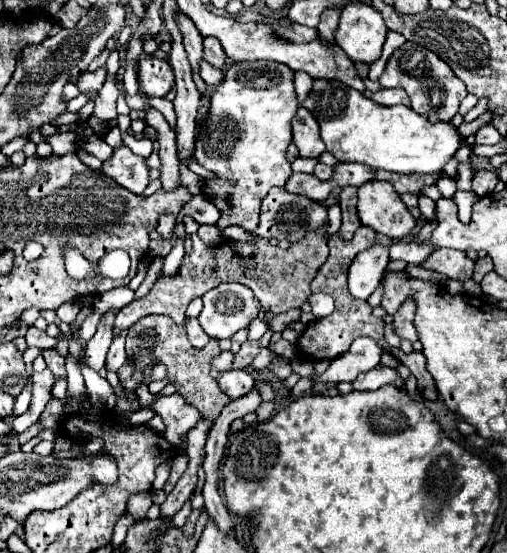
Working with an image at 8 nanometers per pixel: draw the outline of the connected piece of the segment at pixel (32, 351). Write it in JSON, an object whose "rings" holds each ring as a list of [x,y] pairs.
{"rings":[[[36,347],[27,348],[23,352],[23,360],[25,362],[26,372],[28,373],[27,381],[32,379],[32,373],[33,373],[32,364],[34,359],[40,354],[41,354],[41,349]]]}

